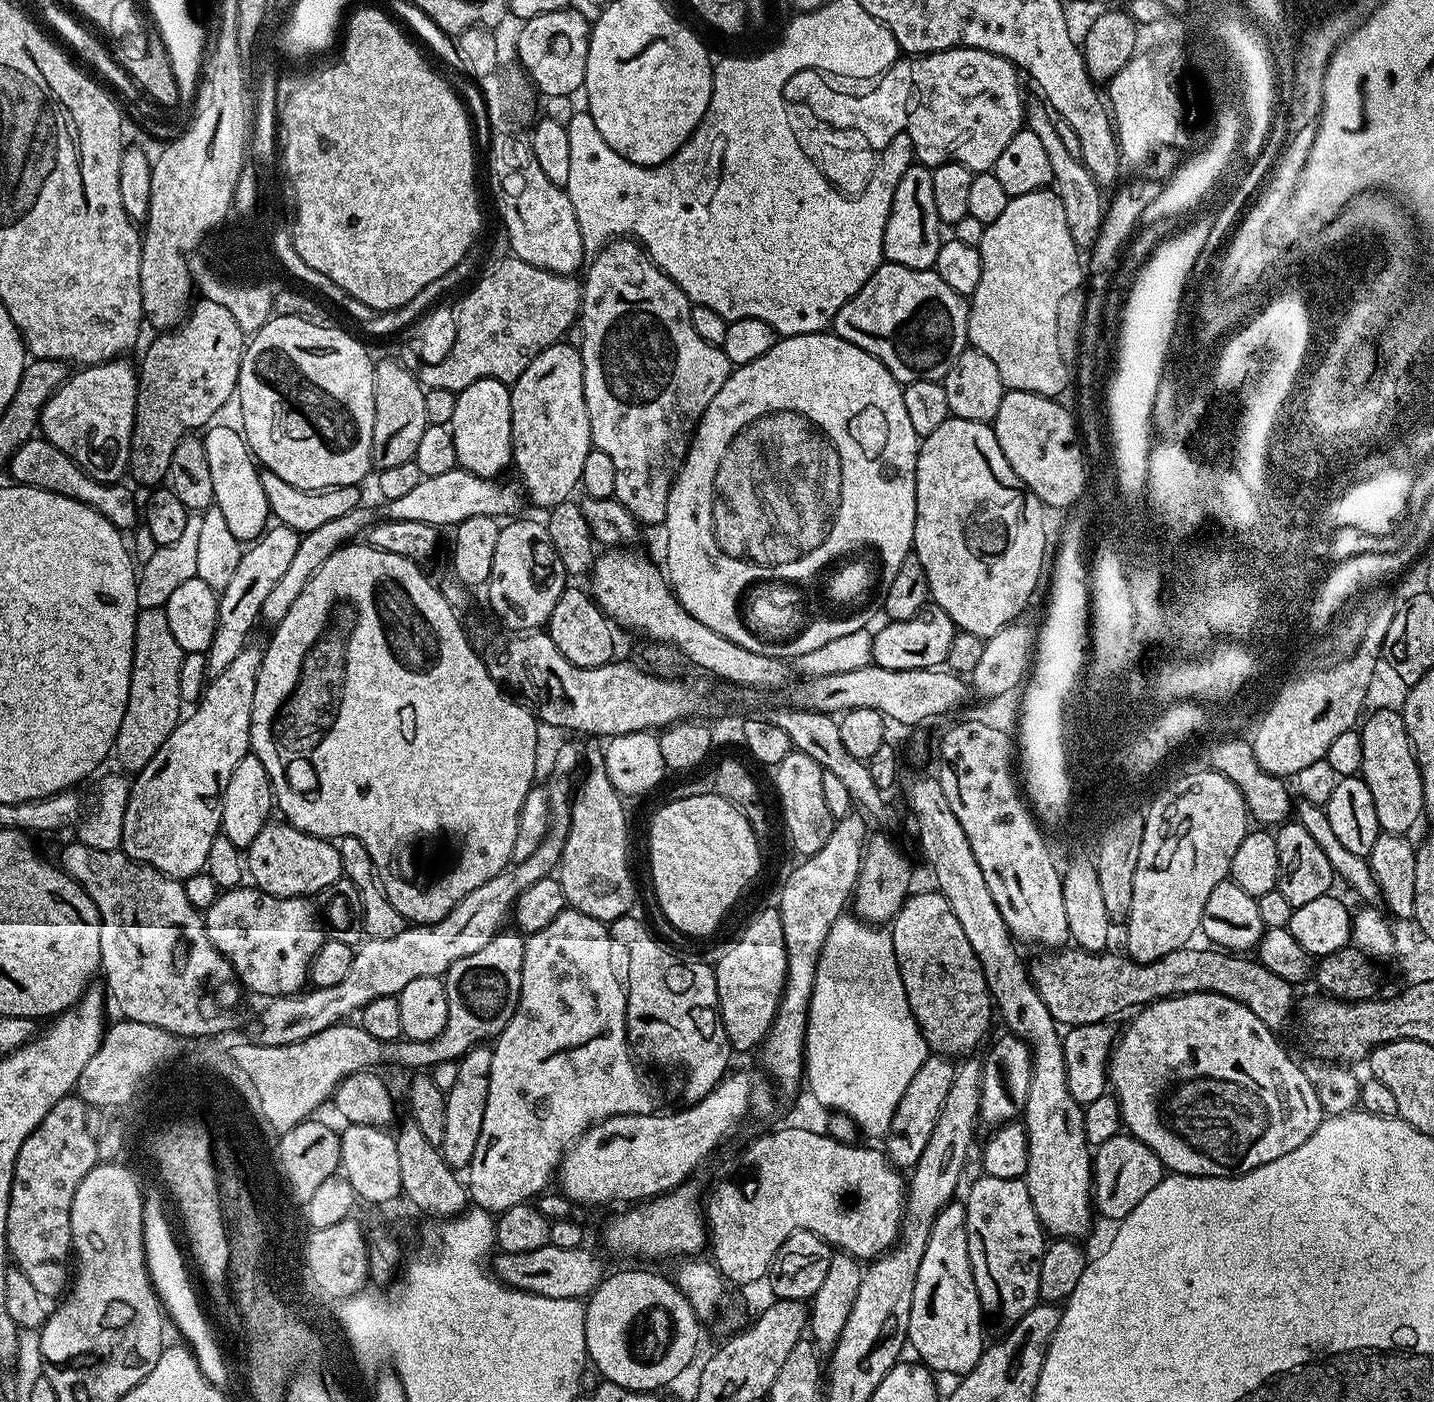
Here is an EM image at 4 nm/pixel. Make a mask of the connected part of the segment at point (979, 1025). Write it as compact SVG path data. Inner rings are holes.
M938 890L932 892L913 891L904 905L890 923L890 935L894 954L898 962L898 970L902 974L902 986L906 986L906 998L910 1002L910 1010L920 1027L924 1041L933 1053L949 1058L964 1058L977 1051L980 1039L988 1032L994 1020L994 1005L988 991L988 983L984 977L982 966L974 954L974 946L970 946L958 918L954 918L954 910L950 910L950 902Z

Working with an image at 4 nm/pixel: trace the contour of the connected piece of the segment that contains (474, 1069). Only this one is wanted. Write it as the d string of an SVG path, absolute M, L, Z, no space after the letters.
M487 1043L477 1044L458 1061L458 1075L454 1086L446 1094L446 1124L442 1126L442 1142L439 1144L441 1155L452 1169L467 1169L474 1158L474 1150L478 1146L478 1134L482 1134L482 1118L486 1118L486 1094L490 1094L490 1062L492 1050Z

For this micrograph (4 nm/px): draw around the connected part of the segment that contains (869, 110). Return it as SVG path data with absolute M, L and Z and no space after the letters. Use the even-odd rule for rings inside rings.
M908 56L899 57L893 64L890 74L884 78L882 86L872 95L866 95L862 100L856 100L854 104L849 101L834 102L834 104L822 104L820 113L832 123L848 124L859 128L860 133L868 136L868 140L876 147L887 147L900 132L907 129L908 115L915 95L913 66L915 61ZM836 111L836 120L832 120L832 112Z

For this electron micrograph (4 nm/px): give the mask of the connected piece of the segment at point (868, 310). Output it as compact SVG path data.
M887 262L881 263L878 271L864 283L862 290L858 290L858 294L854 294L854 298L850 298L844 303L842 310L838 310L838 314L832 320L830 328L835 335L841 336L846 342L850 342L854 346L866 350L874 358L878 358L882 362L882 366L886 366L886 370L890 370L892 377L900 381L901 385L909 384L915 380L943 381L944 375L950 370L950 366L954 366L957 358L969 347L968 304L965 297L960 296L954 290L950 290L950 286L946 286L946 282L942 282L942 278L938 278L938 274L934 270L907 268L906 266L898 266L897 264L889 264Z

